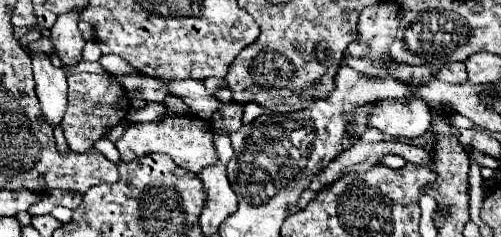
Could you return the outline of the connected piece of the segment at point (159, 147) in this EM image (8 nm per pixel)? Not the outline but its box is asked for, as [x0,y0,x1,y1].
[116,115,216,173]

